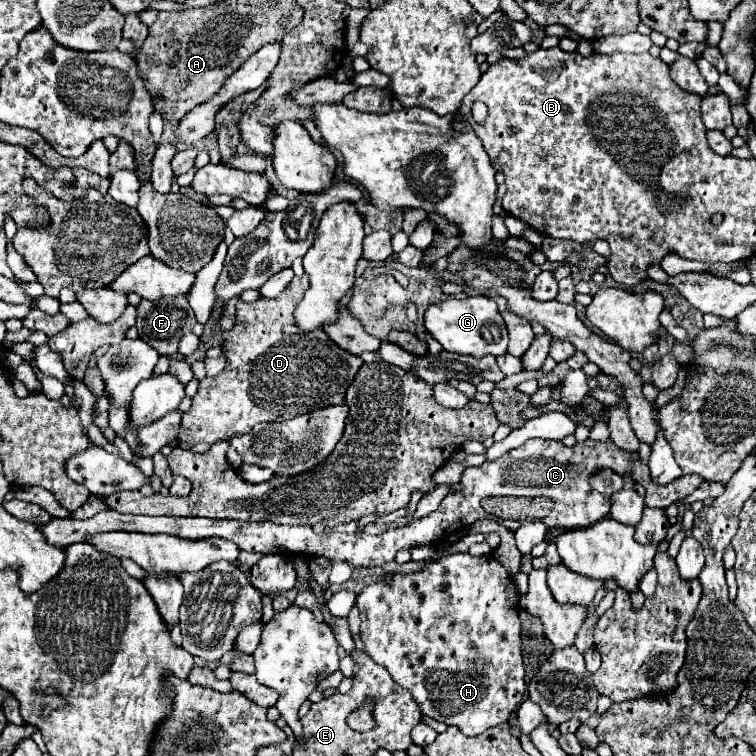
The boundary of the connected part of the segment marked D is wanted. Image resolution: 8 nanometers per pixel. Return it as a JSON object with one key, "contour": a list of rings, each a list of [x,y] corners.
{"contour":[[[301,275],[293,277],[287,289],[275,299],[237,303],[235,327],[223,333],[221,343],[227,365],[217,377],[205,377],[199,383],[199,389],[191,399],[191,409],[181,417],[179,441],[189,445],[205,441],[213,445],[249,433],[257,423],[287,421],[345,401],[345,391],[363,365],[363,359],[337,349],[323,329],[301,333],[301,329],[293,325],[293,309],[307,287],[309,277]]]}

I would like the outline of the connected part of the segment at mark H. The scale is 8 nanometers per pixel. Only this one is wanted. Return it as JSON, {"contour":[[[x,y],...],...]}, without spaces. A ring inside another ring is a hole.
{"contour":[[[453,553],[449,557],[441,557],[437,561],[427,563],[421,571],[415,573],[395,573],[391,583],[377,581],[367,585],[359,597],[357,597],[357,607],[361,611],[361,641],[365,643],[365,653],[385,667],[393,681],[399,683],[401,687],[409,689],[413,699],[417,701],[419,709],[423,715],[433,717],[435,721],[441,721],[445,725],[457,727],[463,735],[477,735],[489,729],[491,725],[499,725],[511,717],[515,707],[521,703],[523,693],[525,693],[525,669],[523,669],[523,657],[521,657],[521,623],[519,623],[519,593],[517,587],[509,575],[509,571],[493,557],[493,555],[483,555],[483,557],[473,557],[469,553]]]}

